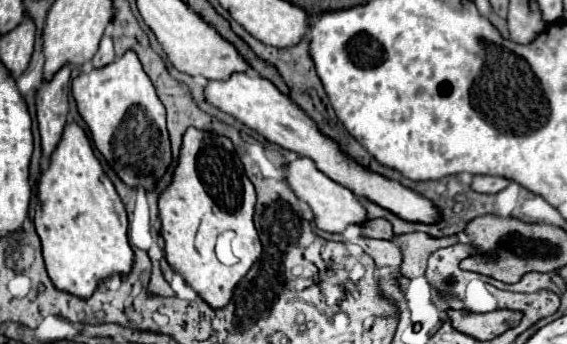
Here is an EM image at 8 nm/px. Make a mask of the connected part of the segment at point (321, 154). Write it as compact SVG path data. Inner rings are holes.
M232 73L224 81L208 81L208 85L204 87L204 97L210 105L232 115L236 121L254 129L264 139L268 139L284 149L290 149L290 151L298 153L300 157L312 159L316 163L316 167L322 173L326 173L330 179L346 185L356 195L362 195L362 197L378 203L380 207L392 211L394 215L398 215L406 221L422 221L422 223L434 223L440 219L440 213L432 205L430 199L414 193L408 187L402 187L398 181L372 173L372 171L360 167L356 161L352 161L344 151L340 151L340 147L332 139L318 133L316 123L290 97L280 93L268 79L254 75L254 73Z

